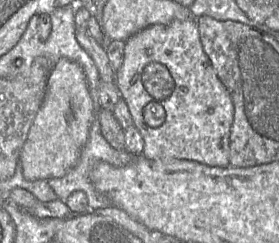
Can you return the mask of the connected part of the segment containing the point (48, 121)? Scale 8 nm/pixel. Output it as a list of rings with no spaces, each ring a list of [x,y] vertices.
[[[62,58],[51,69],[45,96],[20,154],[23,177],[28,181],[65,176],[78,162],[93,122],[92,99],[82,68]]]

